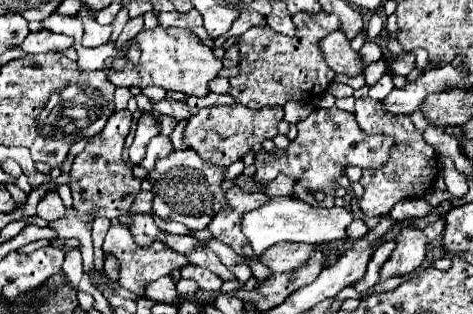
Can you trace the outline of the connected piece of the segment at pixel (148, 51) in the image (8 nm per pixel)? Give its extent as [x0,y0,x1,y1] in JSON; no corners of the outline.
[114,26,222,96]

